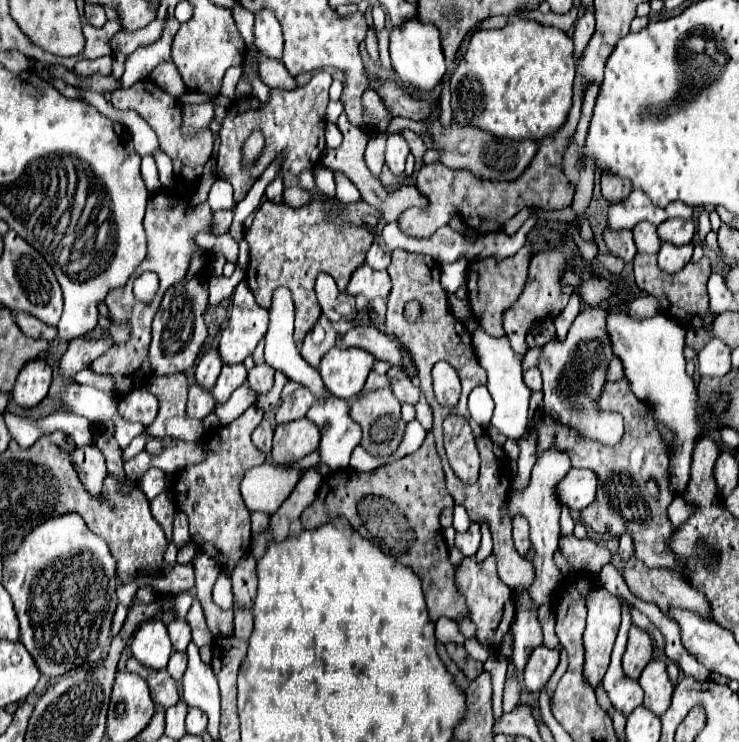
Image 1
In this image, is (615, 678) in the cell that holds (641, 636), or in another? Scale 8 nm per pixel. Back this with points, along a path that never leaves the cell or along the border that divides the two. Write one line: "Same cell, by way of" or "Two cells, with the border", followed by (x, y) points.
Two cells, with the border (632, 625), (628, 633), (626, 650), (622, 655), (622, 669), (629, 678), (638, 680)

